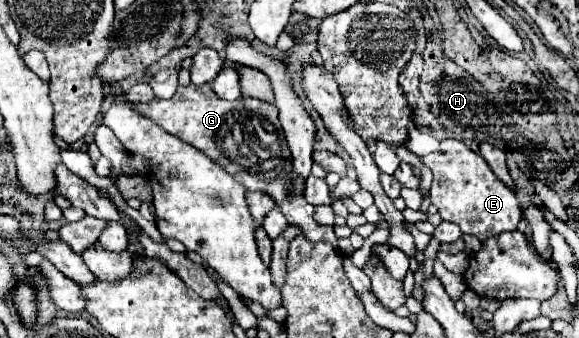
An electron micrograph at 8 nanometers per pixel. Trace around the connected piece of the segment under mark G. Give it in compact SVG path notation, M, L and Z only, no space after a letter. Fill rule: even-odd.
M189 84L189 86L179 86L175 96L169 100L153 98L151 102L135 104L135 108L137 108L137 112L143 112L143 116L155 120L155 124L159 124L169 134L179 136L183 142L195 146L205 156L219 162L247 190L267 192L281 208L287 222L299 226L303 230L303 236L307 236L307 240L331 242L337 246L333 228L315 224L313 206L301 194L305 182L299 180L299 184L295 184L295 192L291 196L287 196L287 180L291 180L291 154L289 154L287 142L285 142L279 118L273 116L273 104L261 102L257 98L247 98L247 100L237 98L237 100L229 102L229 100L215 96L215 92L211 92L209 84L203 84L203 86ZM241 118L247 118L253 124L253 128L265 130L265 134L257 132L257 136L253 140L249 136L249 132L245 130L247 120L241 120Z

